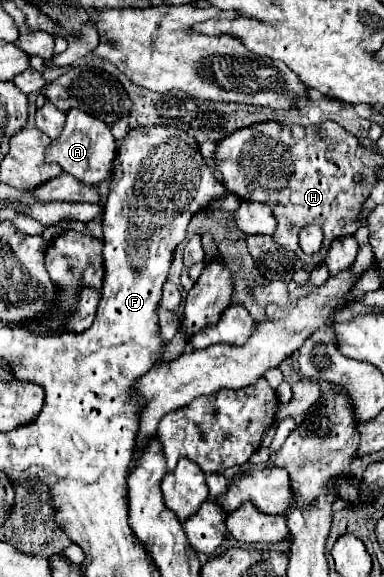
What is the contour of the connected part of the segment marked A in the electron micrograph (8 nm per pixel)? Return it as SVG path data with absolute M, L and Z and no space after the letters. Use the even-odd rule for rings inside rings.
M68 111L68 119L66 119L66 127L62 129L62 135L54 139L46 151L48 163L50 161L58 163L66 173L74 175L78 181L88 185L98 185L110 177L114 157L116 157L116 139L112 137L110 127L104 121L84 111Z

